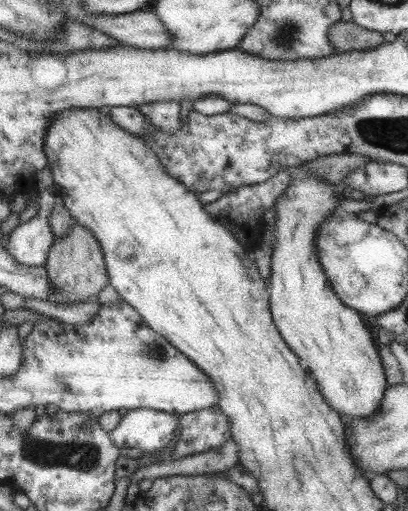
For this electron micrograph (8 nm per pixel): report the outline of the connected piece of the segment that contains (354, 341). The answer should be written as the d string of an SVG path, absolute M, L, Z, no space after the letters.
M302 176L294 178L288 187L278 196L274 203L276 220L274 229L265 229L262 241L271 245L273 252L272 277L270 277L270 306L273 323L280 336L290 349L302 361L306 361L311 376L317 381L324 401L332 409L352 418L367 418L380 409L382 397L386 395L389 383L386 379L385 369L379 356L379 345L364 325L363 315L355 309L347 307L330 287L326 279L322 264L318 261L317 231L332 214L341 212L340 197L336 194L335 185L318 176Z

